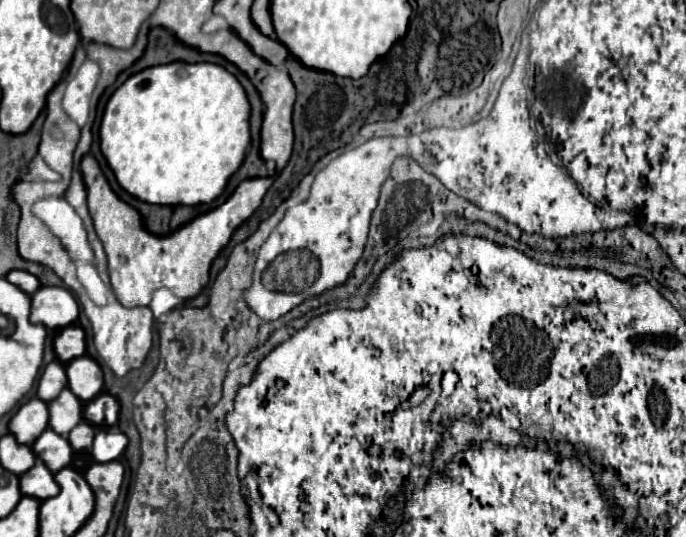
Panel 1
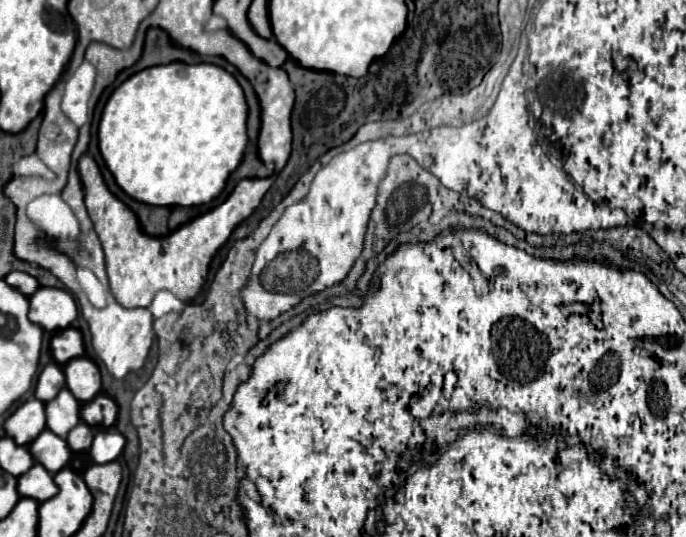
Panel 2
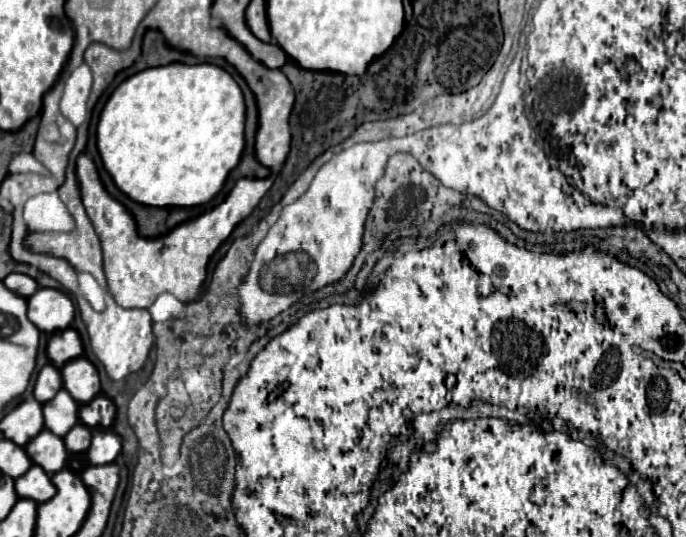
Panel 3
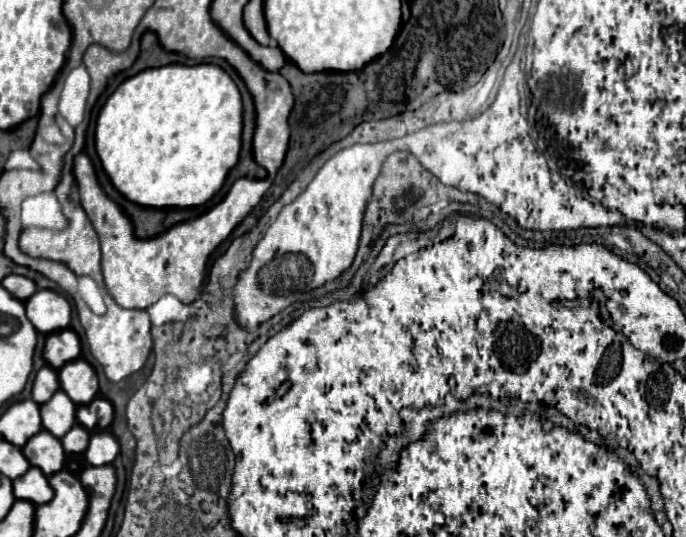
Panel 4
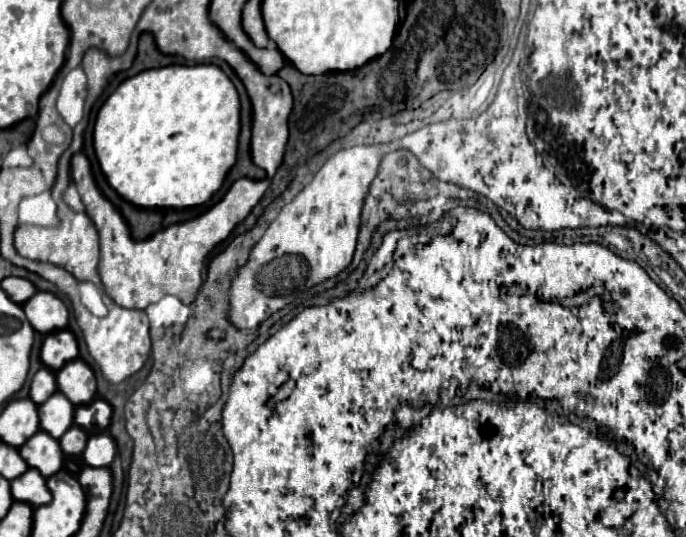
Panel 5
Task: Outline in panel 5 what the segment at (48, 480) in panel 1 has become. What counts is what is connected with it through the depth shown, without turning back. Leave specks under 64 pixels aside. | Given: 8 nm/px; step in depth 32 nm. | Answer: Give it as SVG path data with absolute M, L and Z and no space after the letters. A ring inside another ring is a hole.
M28 468L28 472L12 480L12 496L32 506L42 506L52 500L52 494L46 486L46 478L40 476L36 468Z

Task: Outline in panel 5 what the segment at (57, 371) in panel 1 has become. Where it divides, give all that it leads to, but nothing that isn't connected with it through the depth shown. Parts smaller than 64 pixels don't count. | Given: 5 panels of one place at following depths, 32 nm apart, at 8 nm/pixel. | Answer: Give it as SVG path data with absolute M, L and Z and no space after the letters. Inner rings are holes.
M40 368L32 380L32 386L30 386L30 398L36 402L36 404L42 404L44 400L48 400L54 392L56 392L56 376L50 368Z

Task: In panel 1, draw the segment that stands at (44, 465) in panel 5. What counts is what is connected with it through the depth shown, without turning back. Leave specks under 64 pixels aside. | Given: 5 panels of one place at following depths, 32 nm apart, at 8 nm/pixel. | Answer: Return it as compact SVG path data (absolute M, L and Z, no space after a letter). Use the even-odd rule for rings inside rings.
M46 428L40 434L40 438L32 444L32 450L52 472L58 472L64 466L68 466L74 454L70 442L60 434L52 432L52 428Z

